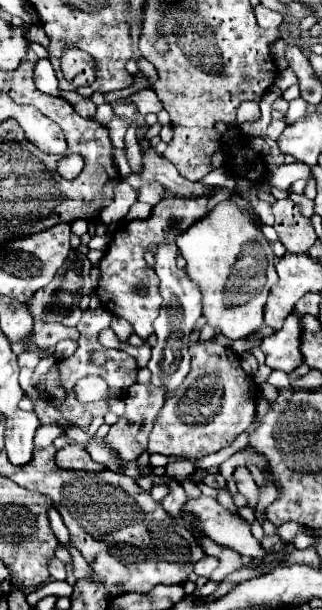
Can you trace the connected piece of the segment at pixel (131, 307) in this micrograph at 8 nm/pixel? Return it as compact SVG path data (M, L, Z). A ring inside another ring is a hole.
M172 197L172 199L164 199L160 201L148 219L140 221L128 221L124 223L112 237L106 255L100 260L100 283L98 287L98 299L102 303L102 307L106 311L110 311L116 317L122 317L126 321L130 321L130 325L134 327L134 333L142 339L148 339L154 333L154 319L158 317L160 305L162 305L162 297L160 297L160 279L152 269L146 265L144 261L144 251L150 249L150 245L162 243L164 235L168 233L168 219L172 219L174 215L180 215L180 227L190 227L196 219L206 215L206 205L208 199L180 199L180 197ZM144 287L144 295L138 293L138 289Z

